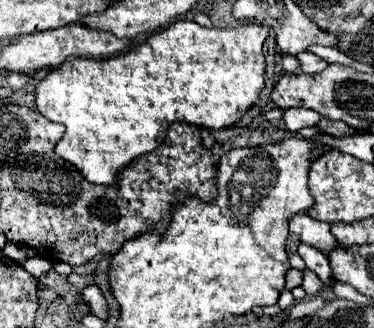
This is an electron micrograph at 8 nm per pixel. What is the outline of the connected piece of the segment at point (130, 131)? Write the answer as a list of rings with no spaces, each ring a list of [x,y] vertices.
[[[177,20],[173,24],[169,24],[165,30],[149,36],[145,42],[129,48],[125,54],[119,54],[119,56],[111,56],[111,58],[101,58],[101,60],[93,60],[93,58],[69,58],[65,60],[59,68],[51,70],[35,88],[35,108],[51,122],[61,122],[65,126],[65,134],[63,138],[57,142],[55,146],[55,152],[57,156],[61,156],[63,160],[71,162],[73,166],[77,166],[81,170],[81,174],[93,182],[93,184],[103,184],[103,186],[115,186],[117,184],[117,172],[121,168],[125,168],[127,164],[131,164],[137,156],[141,154],[147,154],[151,150],[155,150],[163,138],[165,138],[165,132],[167,128],[173,124],[173,122],[189,122],[189,124],[195,124],[199,128],[207,128],[207,130],[223,130],[223,128],[229,128],[233,126],[253,104],[257,104],[259,100],[259,92],[263,90],[265,86],[265,58],[263,58],[263,42],[267,38],[267,28],[261,26],[261,24],[243,24],[239,28],[205,28],[205,26],[199,26],[197,22],[193,20]]]

